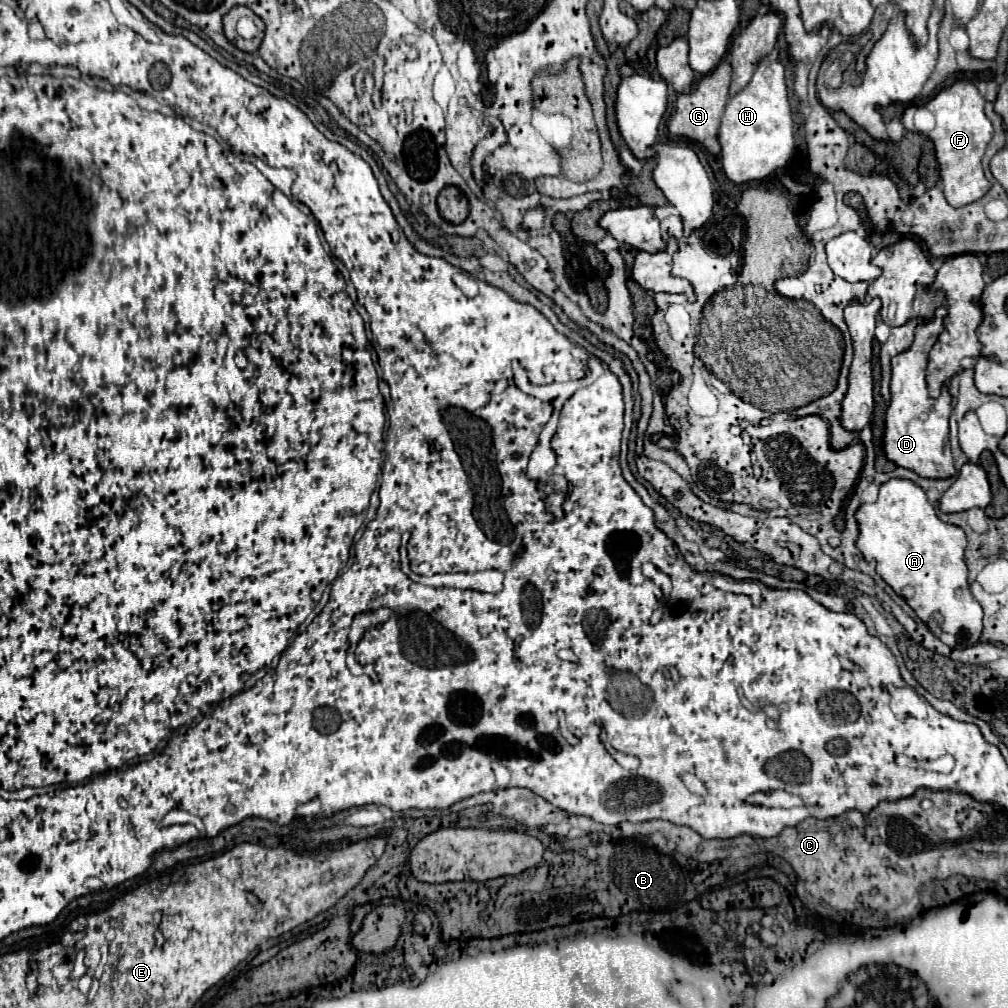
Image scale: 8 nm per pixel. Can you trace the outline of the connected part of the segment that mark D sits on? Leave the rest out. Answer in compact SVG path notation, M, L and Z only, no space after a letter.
M947 309L935 311L927 325L919 325L915 331L915 341L909 351L893 357L893 377L891 377L891 403L885 415L885 435L883 451L885 457L897 467L915 471L919 477L927 479L949 479L955 475L953 455L949 449L949 415L951 415L951 395L947 387L939 399L929 399L927 395L927 355L937 343L937 335L943 331L943 321Z

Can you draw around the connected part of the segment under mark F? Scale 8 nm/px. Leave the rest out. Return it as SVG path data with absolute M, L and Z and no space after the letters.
M971 81L953 83L951 87L939 91L925 105L925 109L935 117L935 127L931 131L925 131L925 135L935 143L941 187L951 207L963 207L973 201L979 201L991 189L991 183L983 175L981 159L987 149L987 143L993 137L993 125L985 117L983 107L985 99L979 95L977 87Z

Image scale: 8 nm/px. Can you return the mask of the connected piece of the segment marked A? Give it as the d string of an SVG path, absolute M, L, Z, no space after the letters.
M889 479L881 485L879 497L871 505L861 505L857 515L859 525L859 539L857 549L863 553L865 561L877 563L877 575L883 577L883 581L897 593L903 595L909 603L909 607L917 613L917 617L925 623L929 623L933 617L937 619L937 629L931 629L945 645L953 649L971 647L981 637L981 619L983 611L981 605L973 599L967 583L967 565L963 551L967 547L965 533L949 523L943 523L933 505L927 501L927 495L921 487L907 479Z

